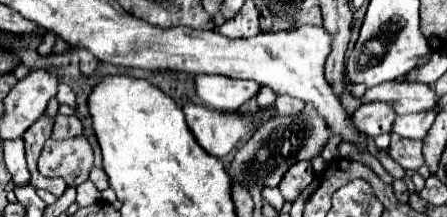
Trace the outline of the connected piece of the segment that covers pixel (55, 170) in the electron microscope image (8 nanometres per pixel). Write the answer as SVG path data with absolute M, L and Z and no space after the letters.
M84 136L72 140L48 140L38 158L37 167L44 176L62 178L68 186L78 186L88 180L94 156Z

